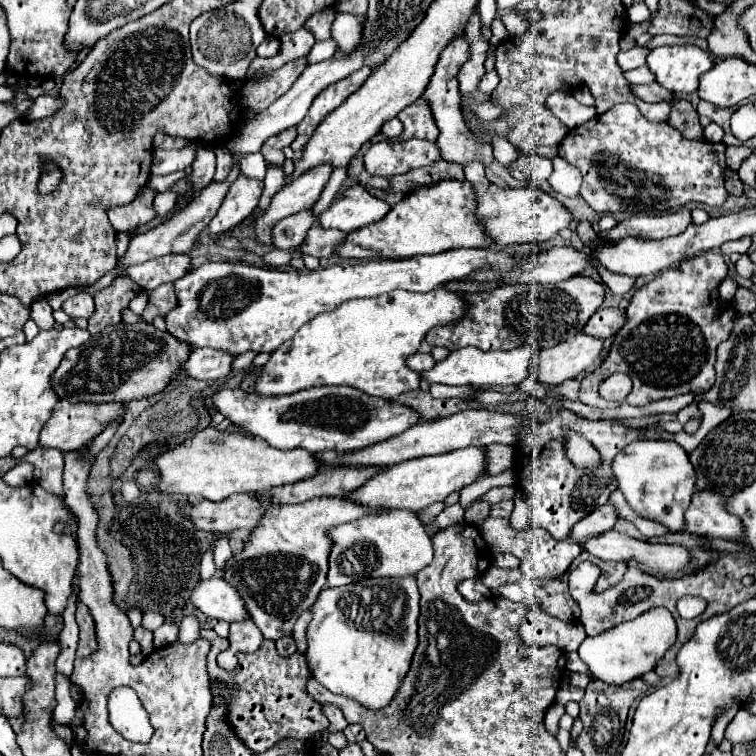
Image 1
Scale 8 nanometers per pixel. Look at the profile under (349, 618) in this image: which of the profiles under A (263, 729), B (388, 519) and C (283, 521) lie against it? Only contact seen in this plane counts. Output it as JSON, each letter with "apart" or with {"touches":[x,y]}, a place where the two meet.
{"A":{"touches":[307,664]},"B":{"touches":[372,577]},"C":{"touches":[318,595]}}

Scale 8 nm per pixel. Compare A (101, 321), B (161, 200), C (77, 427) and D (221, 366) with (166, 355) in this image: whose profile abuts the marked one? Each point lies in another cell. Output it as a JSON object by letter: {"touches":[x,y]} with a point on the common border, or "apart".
{"A":{"touches":[105,327]},"B":"apart","C":{"touches":[91,402]},"D":{"touches":[186,359]}}

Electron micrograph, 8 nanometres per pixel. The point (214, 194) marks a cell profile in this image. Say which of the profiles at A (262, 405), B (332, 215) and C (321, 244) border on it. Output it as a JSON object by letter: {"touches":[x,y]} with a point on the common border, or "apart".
{"A":"apart","B":"apart","C":"apart"}

